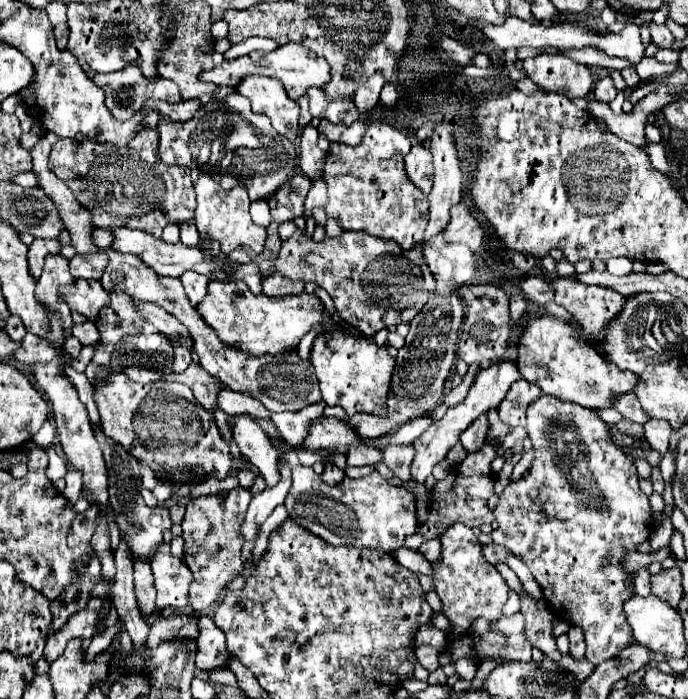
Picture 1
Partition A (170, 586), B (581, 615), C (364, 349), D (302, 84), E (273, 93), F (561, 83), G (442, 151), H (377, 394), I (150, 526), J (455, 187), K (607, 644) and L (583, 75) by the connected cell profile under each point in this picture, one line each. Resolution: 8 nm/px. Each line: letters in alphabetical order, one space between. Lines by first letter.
A
B K
C H
D
E
F L
G J
I

